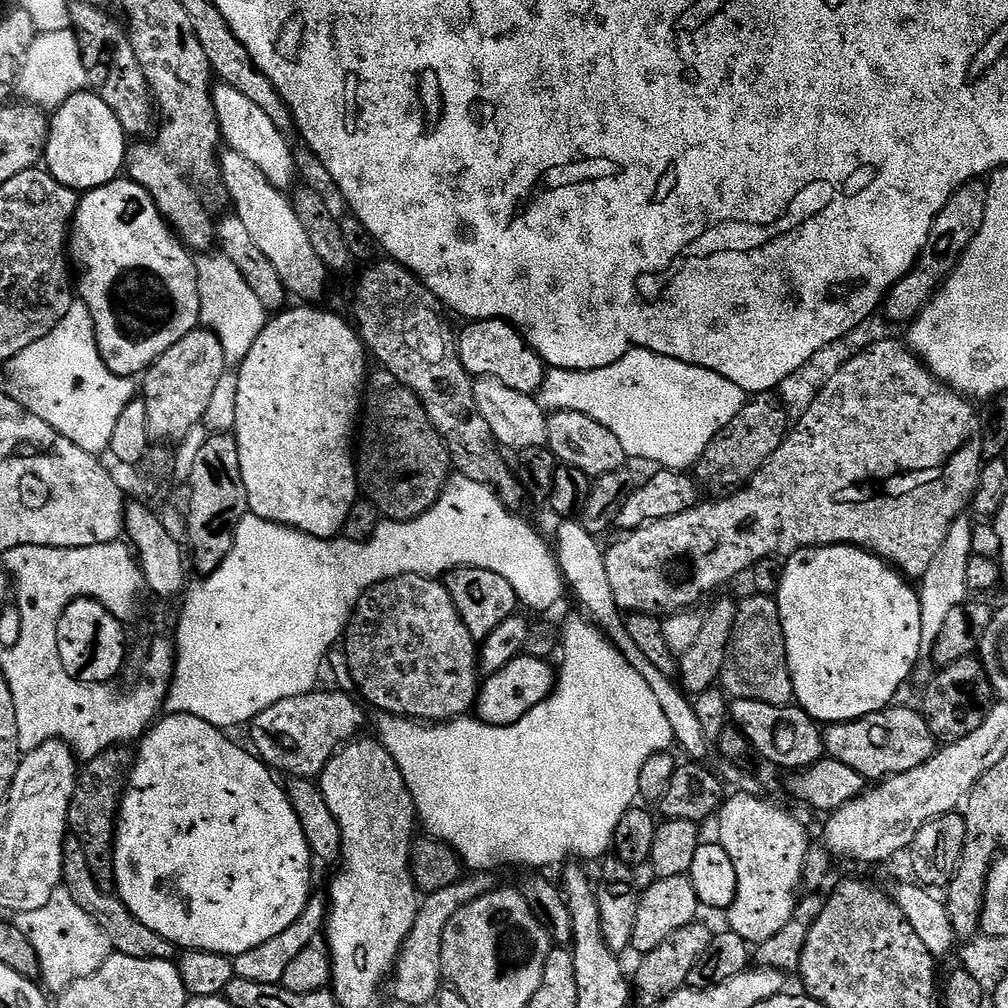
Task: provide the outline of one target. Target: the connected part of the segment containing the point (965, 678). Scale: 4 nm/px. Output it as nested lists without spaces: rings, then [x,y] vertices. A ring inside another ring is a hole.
[[[975,655],[945,664],[924,692],[922,711],[937,741],[953,742],[973,734],[982,725],[994,703],[992,684]]]

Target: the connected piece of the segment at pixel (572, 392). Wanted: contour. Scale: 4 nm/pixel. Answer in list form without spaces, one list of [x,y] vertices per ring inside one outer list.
[[[631,348],[622,359],[598,370],[562,370],[554,368],[545,371],[544,381],[538,393],[540,407],[545,413],[574,410],[602,422],[622,442],[622,450],[633,461],[649,460],[652,466],[664,466],[668,456],[672,460],[696,462],[711,444],[714,434],[718,434],[730,422],[734,414],[742,410],[746,393],[734,386],[730,378],[714,374],[702,366],[690,366],[669,356],[651,352],[645,348]]]

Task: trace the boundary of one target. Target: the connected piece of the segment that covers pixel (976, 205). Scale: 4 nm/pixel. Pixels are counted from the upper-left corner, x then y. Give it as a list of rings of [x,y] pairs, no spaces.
[[[971,180],[963,184],[952,195],[950,202],[939,212],[938,218],[931,226],[915,268],[897,282],[882,305],[882,313],[896,324],[910,324],[916,319],[947,279],[949,273],[956,268],[973,238],[980,233],[982,222],[985,221],[985,210],[988,205],[988,186],[985,181]]]

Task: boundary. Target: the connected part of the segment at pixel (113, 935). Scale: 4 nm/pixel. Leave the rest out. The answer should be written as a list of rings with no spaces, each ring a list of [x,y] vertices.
[[[69,835],[68,839],[64,841],[62,870],[64,871],[63,887],[68,889],[74,902],[78,902],[78,906],[82,906],[82,910],[86,910],[86,914],[95,918],[100,929],[106,934],[109,945],[119,955],[143,960],[175,961],[177,959],[176,945],[170,943],[166,938],[162,938],[162,934],[154,934],[154,930],[150,930],[150,926],[142,926],[142,922],[138,922],[138,918],[134,918],[134,914],[130,914],[128,907],[121,902],[119,895],[103,892],[98,886],[98,882],[94,882],[94,874],[90,874],[90,866],[86,862],[86,854],[82,850],[82,842],[78,842],[76,836]]]

